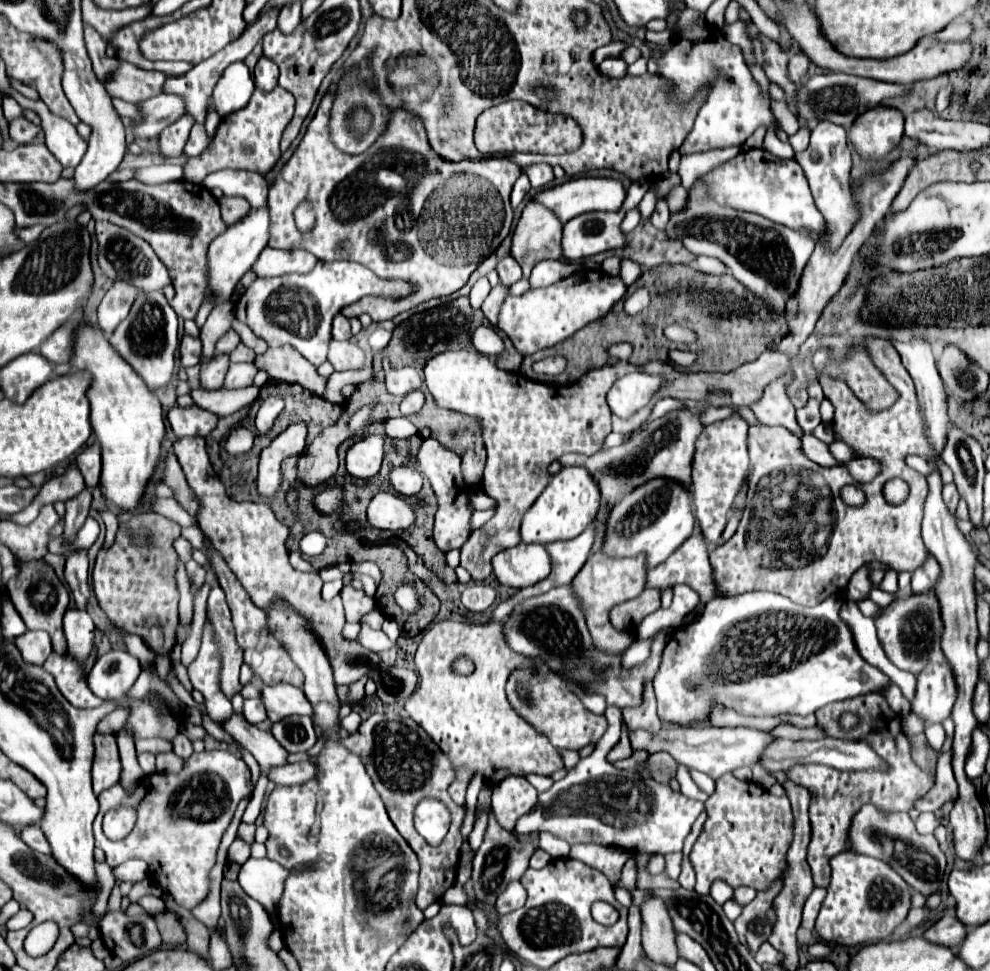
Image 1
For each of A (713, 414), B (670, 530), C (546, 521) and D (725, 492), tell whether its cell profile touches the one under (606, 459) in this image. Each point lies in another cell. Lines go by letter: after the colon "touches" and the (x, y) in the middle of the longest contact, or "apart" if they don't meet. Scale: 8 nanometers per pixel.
A: touches (698, 420)
B: touches (661, 478)
C: touches (590, 475)
D: touches (691, 457)

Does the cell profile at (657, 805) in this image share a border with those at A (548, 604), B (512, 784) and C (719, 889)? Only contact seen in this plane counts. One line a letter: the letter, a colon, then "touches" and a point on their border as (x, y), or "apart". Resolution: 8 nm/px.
A: touches (615, 705)
B: touches (526, 813)
C: apart

